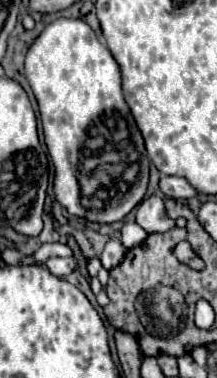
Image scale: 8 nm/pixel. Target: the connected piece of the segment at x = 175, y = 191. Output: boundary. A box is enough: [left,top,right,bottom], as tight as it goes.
[161,176,199,200]

